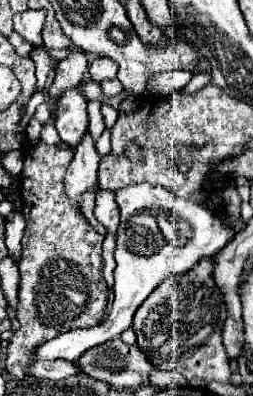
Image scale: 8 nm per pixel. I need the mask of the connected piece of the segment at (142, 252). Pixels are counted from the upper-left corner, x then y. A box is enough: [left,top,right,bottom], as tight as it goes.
[37,183,235,361]

